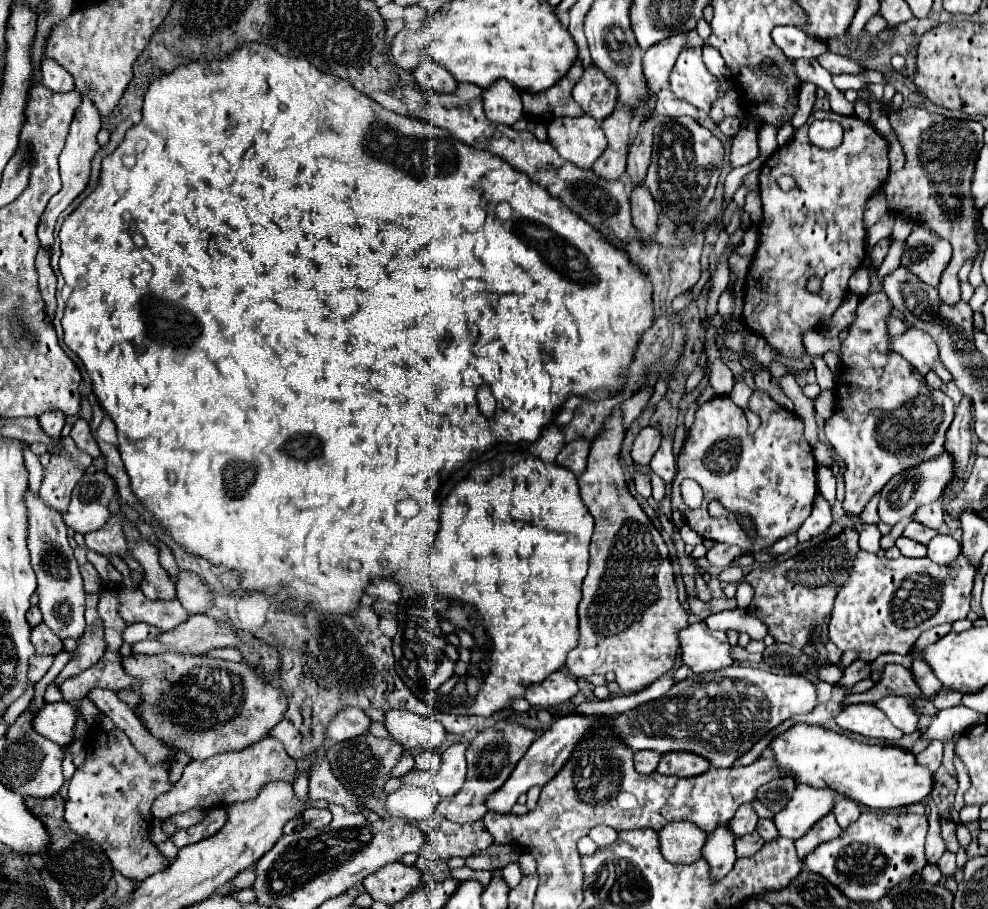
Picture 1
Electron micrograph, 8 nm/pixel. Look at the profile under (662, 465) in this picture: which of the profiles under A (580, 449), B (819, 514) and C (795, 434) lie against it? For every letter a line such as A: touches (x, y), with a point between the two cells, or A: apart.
A: apart
B: apart
C: touches (675, 472)

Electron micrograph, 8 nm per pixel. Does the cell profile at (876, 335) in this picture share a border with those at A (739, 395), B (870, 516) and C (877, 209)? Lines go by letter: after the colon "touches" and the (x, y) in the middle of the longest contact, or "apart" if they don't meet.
A: apart
B: touches (867, 503)
C: apart

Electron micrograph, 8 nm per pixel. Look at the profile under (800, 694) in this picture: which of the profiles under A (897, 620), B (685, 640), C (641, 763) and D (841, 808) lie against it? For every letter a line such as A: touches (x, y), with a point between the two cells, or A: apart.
A: apart
B: touches (715, 669)
C: touches (649, 750)
D: apart

